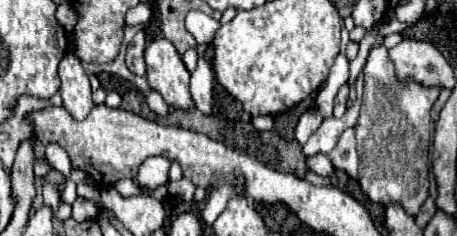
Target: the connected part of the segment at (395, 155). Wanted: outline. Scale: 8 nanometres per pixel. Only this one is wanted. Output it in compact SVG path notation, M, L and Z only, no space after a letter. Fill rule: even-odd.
M375 45L369 51L367 65L363 69L363 99L361 113L355 125L357 133L357 153L359 153L359 185L363 193L369 195L371 201L389 205L399 203L411 215L419 213L419 207L425 203L429 195L429 139L431 139L431 107L439 97L439 87L423 87L413 79L401 79L395 73L395 65L389 59L389 49L385 45Z

